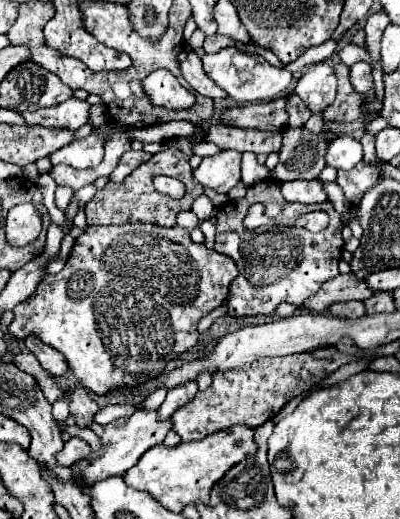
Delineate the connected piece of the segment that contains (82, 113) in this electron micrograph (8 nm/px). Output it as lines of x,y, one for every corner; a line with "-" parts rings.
69,98
57,106
39,110
35,114
23,114
23,118
33,126
45,126
51,130
79,130
89,122
89,104
83,100

